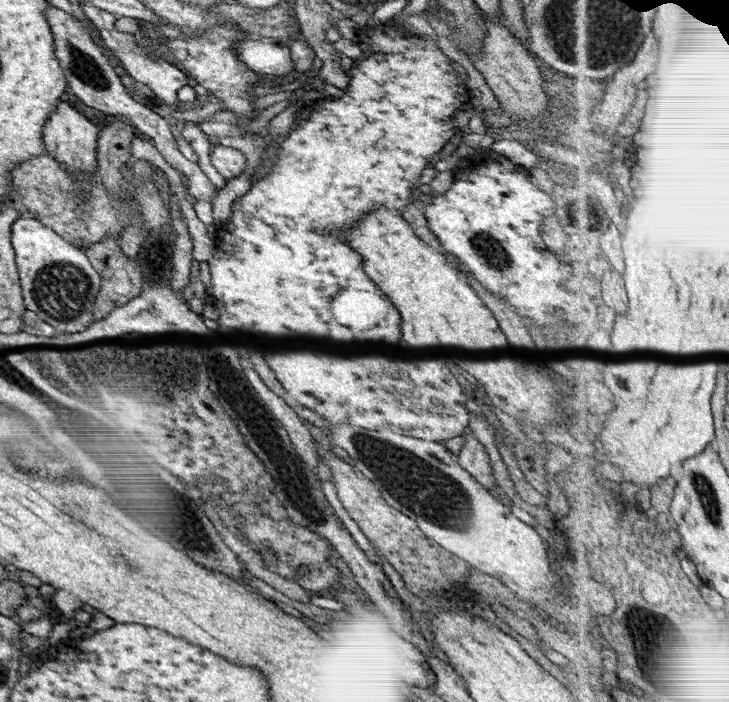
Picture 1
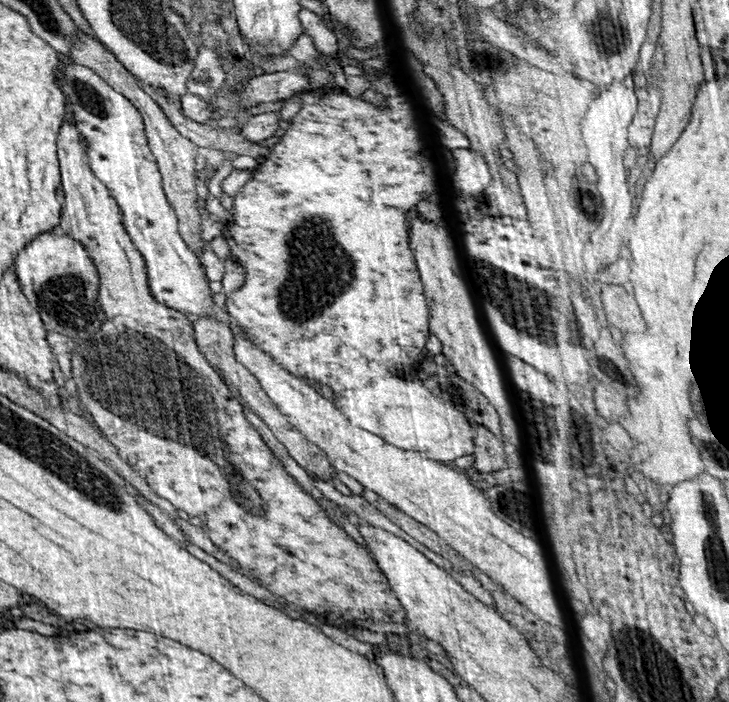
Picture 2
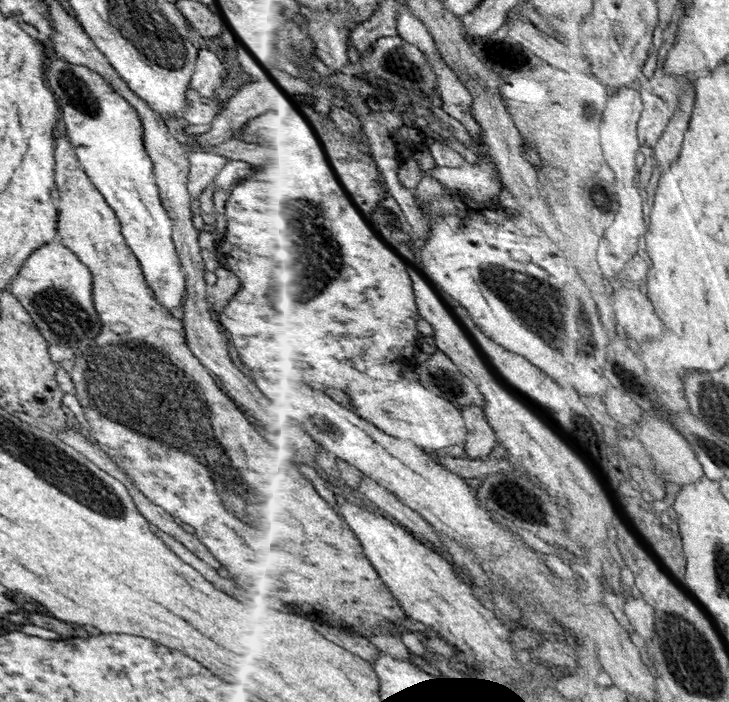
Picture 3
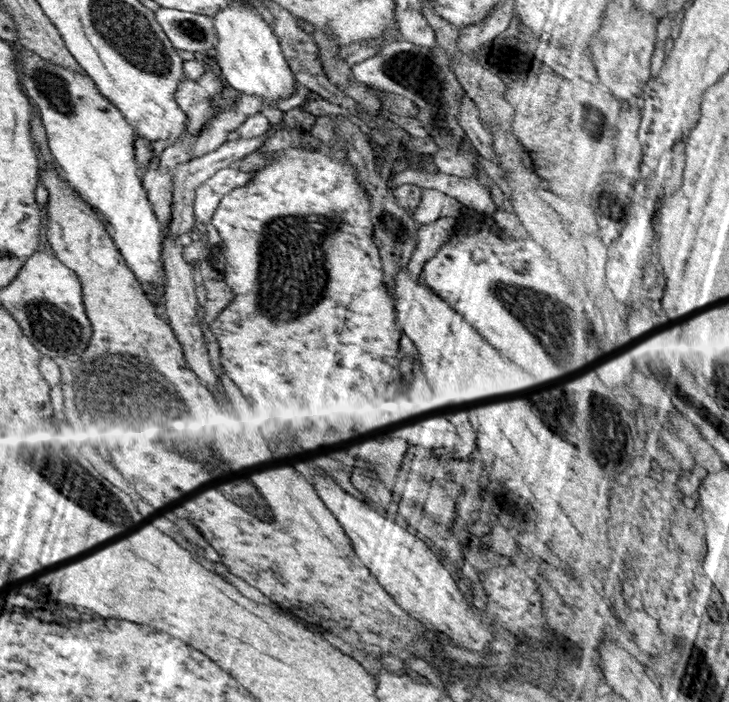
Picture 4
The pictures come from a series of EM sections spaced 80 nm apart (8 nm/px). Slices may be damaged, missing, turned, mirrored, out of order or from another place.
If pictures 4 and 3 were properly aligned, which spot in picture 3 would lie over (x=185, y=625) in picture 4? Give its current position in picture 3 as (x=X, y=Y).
(x=184, y=640)

